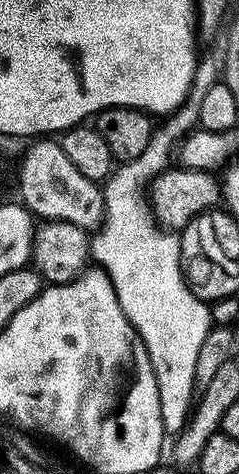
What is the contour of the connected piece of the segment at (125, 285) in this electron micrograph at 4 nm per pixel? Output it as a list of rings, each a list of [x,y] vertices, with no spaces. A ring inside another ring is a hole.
[[[219,48],[212,49],[201,56],[196,62],[196,78],[188,92],[188,100],[167,118],[164,126],[157,128],[150,139],[150,147],[138,155],[138,159],[121,164],[113,172],[103,186],[104,191],[104,222],[90,237],[90,257],[99,268],[107,273],[114,291],[118,295],[118,303],[136,328],[137,335],[142,339],[146,351],[150,355],[152,370],[158,383],[158,399],[162,411],[162,423],[165,434],[175,435],[184,427],[194,405],[194,390],[196,376],[194,367],[198,363],[198,351],[202,347],[202,339],[206,339],[210,328],[210,309],[203,301],[199,301],[184,281],[180,270],[180,238],[175,232],[161,227],[152,215],[146,190],[152,178],[157,177],[169,168],[174,157],[174,147],[179,146],[187,133],[192,132],[198,125],[198,103],[206,96],[206,91],[214,87],[222,77],[222,53]]]

